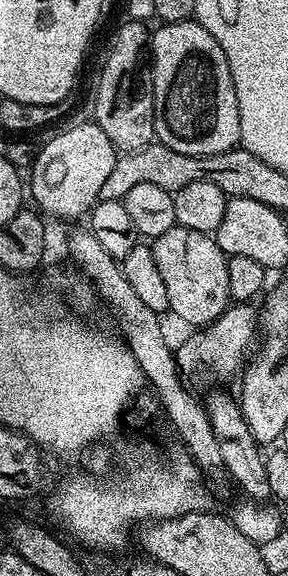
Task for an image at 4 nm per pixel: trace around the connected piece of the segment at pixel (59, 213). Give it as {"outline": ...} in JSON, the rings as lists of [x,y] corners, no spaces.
{"outline":[[[95,122],[79,123],[76,127],[71,127],[68,131],[63,131],[60,135],[55,135],[47,144],[38,148],[38,155],[29,168],[31,183],[29,179],[29,195],[35,198],[34,206],[38,208],[44,216],[52,215],[55,219],[75,219],[78,215],[86,216],[91,208],[99,202],[101,185],[105,185],[105,180],[109,178],[109,173],[113,173],[113,165],[117,158],[117,152],[113,141],[105,137],[105,133]]]}

